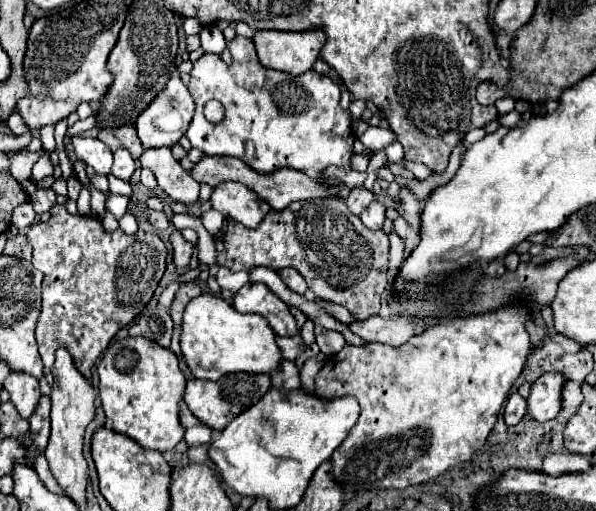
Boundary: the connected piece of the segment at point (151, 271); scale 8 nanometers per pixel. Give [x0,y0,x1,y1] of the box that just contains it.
[27,204,167,378]

